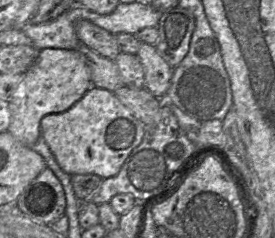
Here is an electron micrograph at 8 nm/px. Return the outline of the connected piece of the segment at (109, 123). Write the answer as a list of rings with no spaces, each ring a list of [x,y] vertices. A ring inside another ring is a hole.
[[[91,86],[67,111],[44,116],[40,121],[40,131],[42,139],[65,173],[94,174],[107,179],[119,173],[131,151],[141,143],[145,126],[113,92]]]

